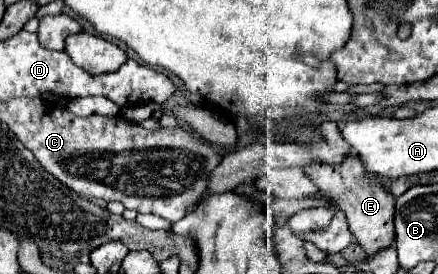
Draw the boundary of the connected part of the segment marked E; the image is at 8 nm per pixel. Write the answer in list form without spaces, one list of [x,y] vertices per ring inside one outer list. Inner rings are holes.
[[[350,155],[342,165],[314,163],[310,167],[304,167],[304,173],[326,197],[330,197],[346,213],[350,231],[368,255],[376,255],[378,251],[394,243],[394,197],[378,181],[372,181],[372,177],[364,175],[360,159]]]

